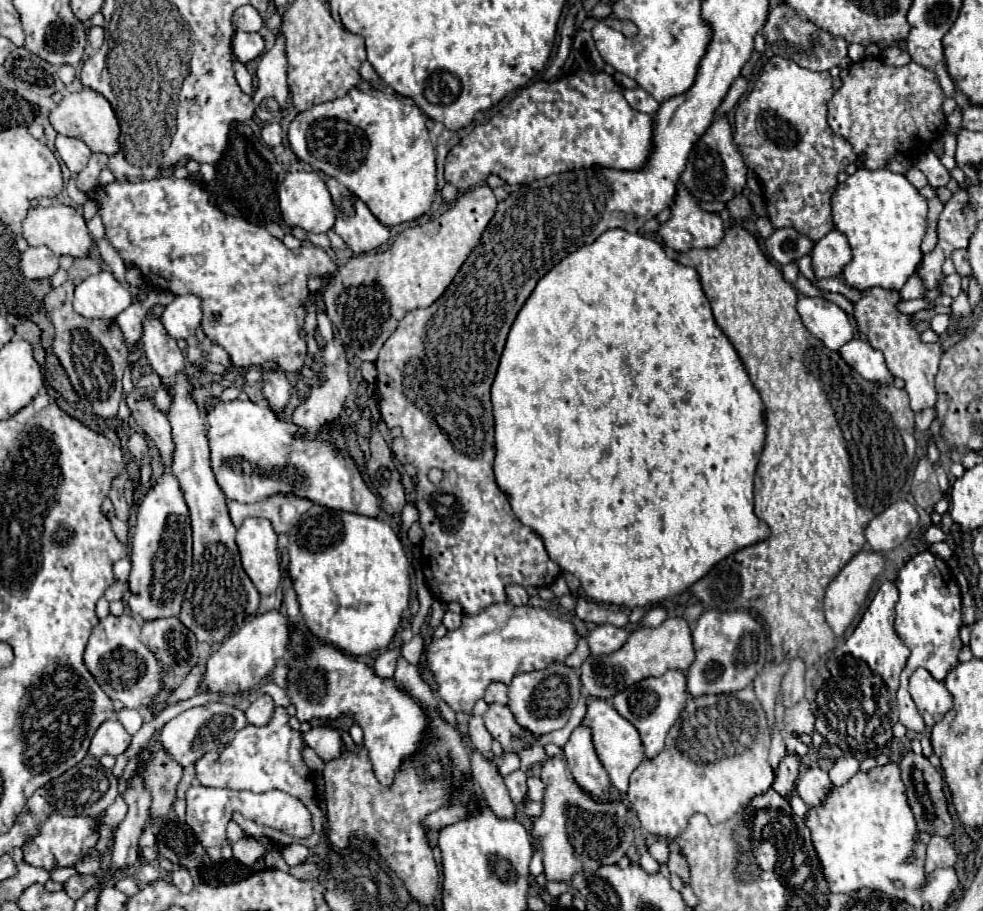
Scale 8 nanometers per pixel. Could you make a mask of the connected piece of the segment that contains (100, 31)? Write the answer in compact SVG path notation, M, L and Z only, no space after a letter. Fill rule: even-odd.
M92 27L88 33L88 43L92 49L100 49L100 45L104 43L104 27Z

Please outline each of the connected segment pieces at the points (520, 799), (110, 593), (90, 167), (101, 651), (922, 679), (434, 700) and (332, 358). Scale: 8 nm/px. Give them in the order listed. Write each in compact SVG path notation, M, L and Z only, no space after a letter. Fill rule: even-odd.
M514 771L514 773L504 777L504 783L510 791L510 799L514 801L514 805L522 805L526 801L526 793L528 793L526 775L522 771Z
M114 581L114 583L106 589L104 597L106 597L108 601L120 601L120 599L124 597L124 593L126 593L126 585L120 583L120 581Z
M92 153L88 165L76 175L76 187L84 193L90 193L96 185L98 185L98 175L100 175L100 163L98 163L98 155Z
M124 613L120 617L108 615L100 619L100 623L92 629L90 641L84 651L84 665L96 679L96 683L104 689L110 699L118 699L128 709L148 707L154 697L162 691L160 687L160 667L152 651L148 651L140 643L140 625L138 621Z
M916 669L910 677L910 695L928 727L942 721L948 709L952 709L952 695L926 669Z
M404 657L398 659L398 667L396 667L396 673L394 673L394 681L400 683L400 685L404 685L406 691L410 691L418 701L422 701L422 705L438 707L440 713L442 713L442 717L444 717L446 721L458 723L458 729L460 729L462 733L466 733L468 727L466 727L464 723L460 723L458 717L456 717L456 713L454 713L442 699L438 699L438 697L432 693L432 689L422 681L418 669L416 669L414 665L410 665Z
M330 341L324 345L322 363L324 363L324 381L320 381L318 385L314 385L310 389L310 395L296 407L296 411L292 415L292 423L298 425L300 429L304 429L302 437L306 437L306 439L318 439L320 431L340 415L340 411L344 407L344 399L350 393L348 361L346 361L344 347L338 341Z

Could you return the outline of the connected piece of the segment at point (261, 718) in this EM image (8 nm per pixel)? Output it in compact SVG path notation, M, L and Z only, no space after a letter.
M262 695L260 699L250 703L250 707L246 709L246 719L248 719L250 725L262 727L262 725L266 725L272 719L274 709L276 709L276 705L274 705L272 697L270 695Z

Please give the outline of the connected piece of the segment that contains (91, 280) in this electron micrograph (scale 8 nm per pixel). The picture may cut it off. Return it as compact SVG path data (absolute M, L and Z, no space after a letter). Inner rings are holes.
M100 271L84 279L74 291L74 309L90 319L116 319L128 305L132 295L122 287L110 271Z

